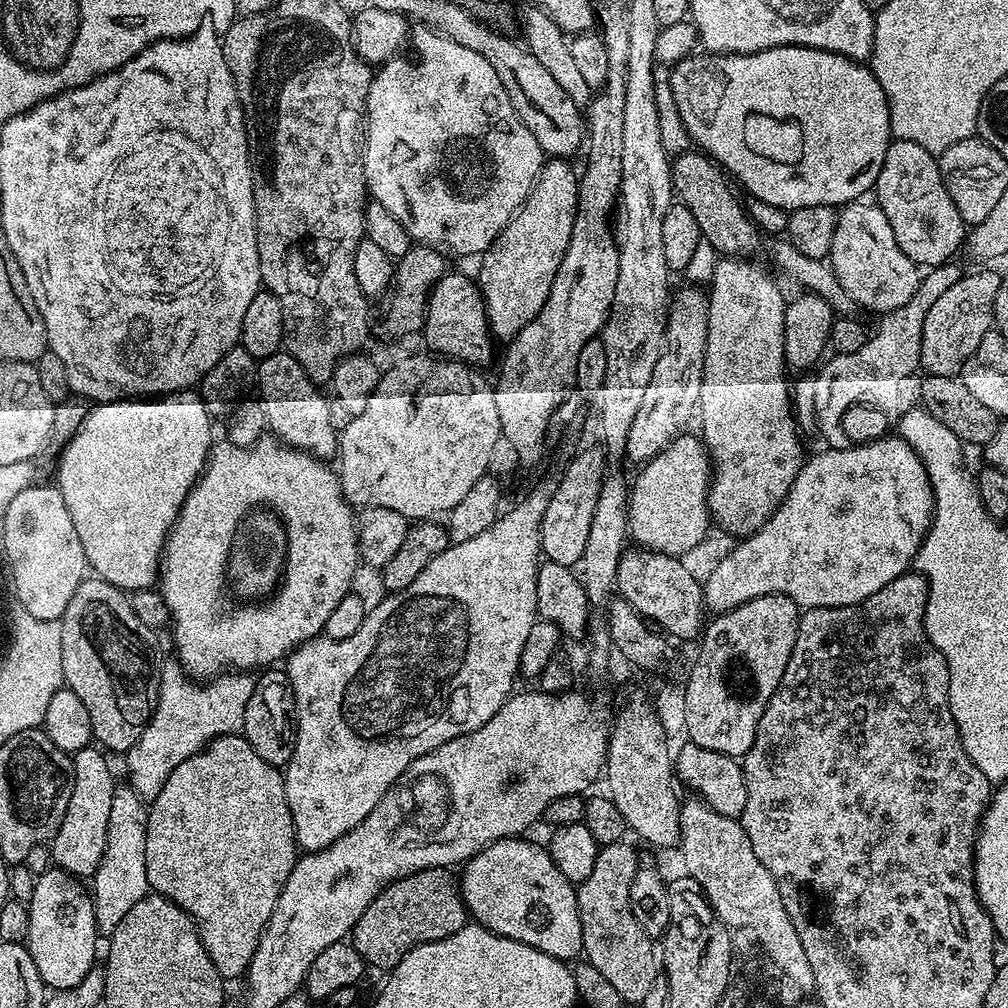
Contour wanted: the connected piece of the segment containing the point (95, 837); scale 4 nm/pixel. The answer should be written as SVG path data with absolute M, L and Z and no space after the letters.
M96 746L78 750L72 756L70 802L66 806L66 814L62 818L55 836L50 841L51 863L77 878L95 876L98 866L102 862L102 854L106 850L110 802L114 798L114 790L118 786L118 780L112 777L112 768L108 765L107 758L109 759Z

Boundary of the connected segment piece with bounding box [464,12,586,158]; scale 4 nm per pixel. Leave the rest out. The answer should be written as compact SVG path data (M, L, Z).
M472 12L464 16L464 40L472 44L470 50L478 50L478 54L482 54L482 58L494 66L502 86L506 86L506 94L510 94L510 102L518 118L527 126L530 134L538 138L540 149L552 158L572 158L579 148L581 151L586 140L586 120L581 109L566 96L553 75L534 58L534 54L523 43L515 44L512 39L511 35L485 26Z

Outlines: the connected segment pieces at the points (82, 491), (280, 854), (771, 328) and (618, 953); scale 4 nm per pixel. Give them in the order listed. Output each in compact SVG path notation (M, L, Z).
M185 390L165 394L159 398L129 398L126 400L113 400L100 402L89 407L82 426L74 434L74 438L64 447L60 453L58 467L54 477L55 483L62 494L62 502L66 502L66 510L70 510L70 522L74 522L74 530L78 532L78 542L82 542L84 558L89 569L92 568L99 579L107 584L131 594L140 589L151 589L157 583L160 571L160 558L164 551L164 541L168 539L168 531L172 529L172 523L176 521L176 515L180 513L180 507L184 505L184 499L190 494L190 490L200 478L204 465L208 463L208 453L212 451L214 437L212 437L212 420L208 417L209 405L195 391Z
M243 735L217 736L208 745L200 749L186 762L174 766L170 778L166 778L166 786L162 786L162 794L150 802L148 808L148 829L146 830L146 878L149 889L157 896L165 896L170 902L174 902L196 924L198 934L214 962L220 977L225 982L232 982L245 975L254 958L254 950L258 950L258 942L264 933L264 927L270 922L270 914L274 914L274 906L278 902L278 894L282 894L282 886L286 886L286 878L294 870L298 859L298 845L296 831L290 814L290 806L286 802L286 790L284 789L284 777L281 769L266 762L261 758L258 750L250 746Z
M720 258L717 259L716 269L710 281L712 292L708 297L708 337L706 338L706 350L704 351L704 377L702 378L702 394L700 395L700 407L698 409L699 431L708 455L714 465L712 469L712 482L708 486L708 510L713 521L718 523L719 531L728 532L735 538L747 538L756 532L763 524L772 517L772 513L779 508L786 498L798 470L804 465L806 451L800 445L801 429L798 427L797 417L794 415L794 400L790 395L789 373L784 363L784 310L786 307L786 296L780 293L780 288L768 277L764 268L759 268L748 258Z
M628 842L606 844L594 860L594 870L576 888L578 914L582 922L583 955L614 985L625 1005L639 1006L646 998L646 990L658 978L658 952L652 949L653 937L638 926L630 902L630 886L638 867L636 852Z

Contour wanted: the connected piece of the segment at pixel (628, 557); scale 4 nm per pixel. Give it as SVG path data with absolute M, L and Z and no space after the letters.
M639 546L629 547L618 562L615 591L619 599L625 600L635 612L669 637L688 640L691 636L701 635L706 617L704 590L701 581L686 570L681 557L650 552Z

